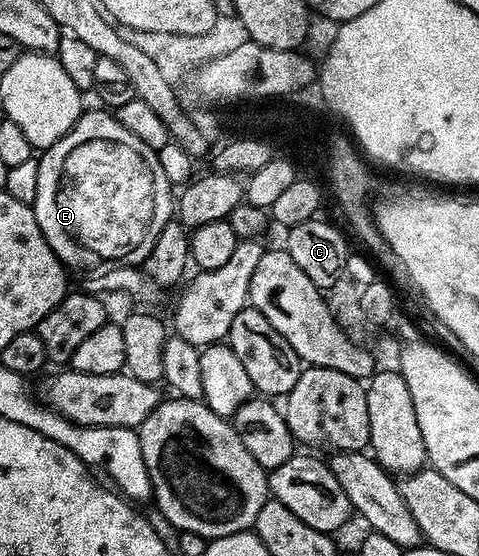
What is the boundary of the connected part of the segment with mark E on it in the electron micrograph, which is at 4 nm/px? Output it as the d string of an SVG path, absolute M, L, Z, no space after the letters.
M108 109L85 110L80 120L39 156L38 193L31 209L38 225L61 263L95 268L99 259L108 265L140 265L154 249L158 233L174 215L174 187L166 181L156 151L134 137Z

